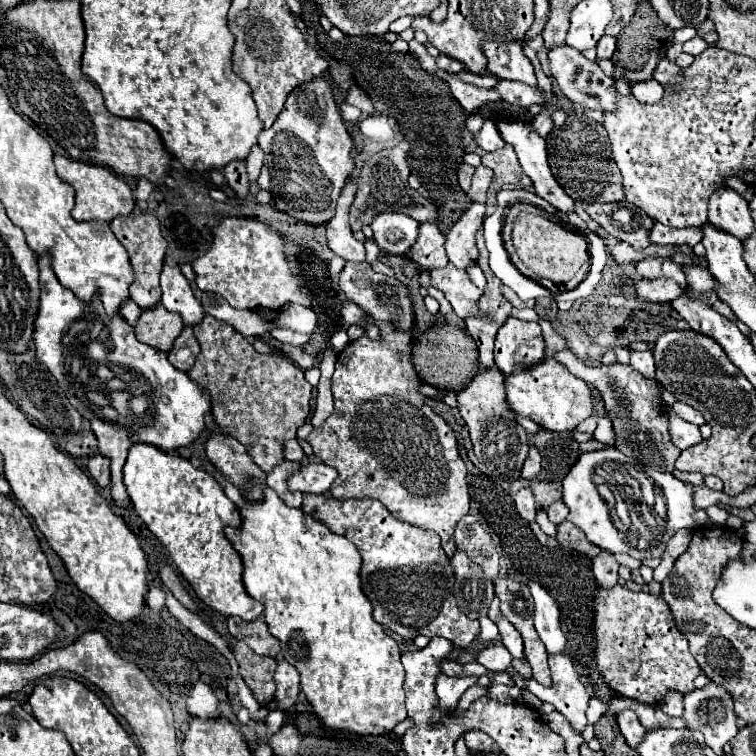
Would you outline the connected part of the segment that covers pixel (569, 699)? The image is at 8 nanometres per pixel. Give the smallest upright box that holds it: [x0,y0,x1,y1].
[505,654,589,733]

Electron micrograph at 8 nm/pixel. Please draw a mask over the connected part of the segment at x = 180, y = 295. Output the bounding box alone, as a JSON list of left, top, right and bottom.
[161,267,203,325]

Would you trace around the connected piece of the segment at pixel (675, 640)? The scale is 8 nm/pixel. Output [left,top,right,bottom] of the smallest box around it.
[593,585,701,705]

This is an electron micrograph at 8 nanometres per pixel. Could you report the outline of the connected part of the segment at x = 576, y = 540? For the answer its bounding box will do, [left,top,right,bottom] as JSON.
[557,521,601,557]

